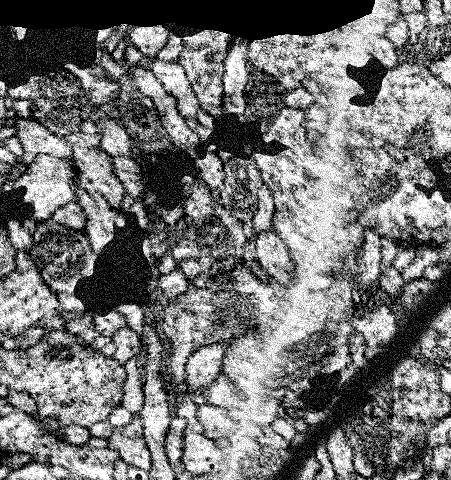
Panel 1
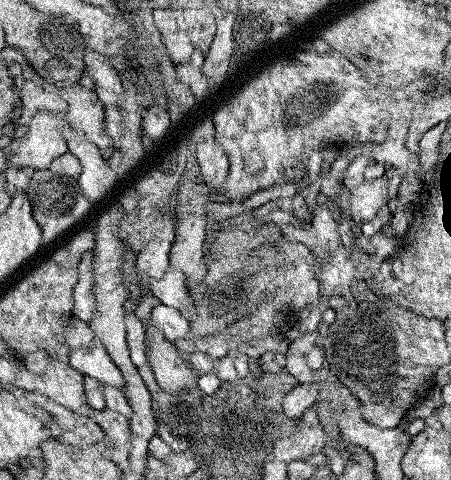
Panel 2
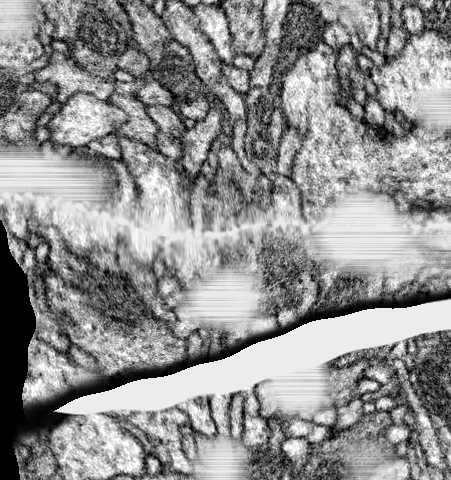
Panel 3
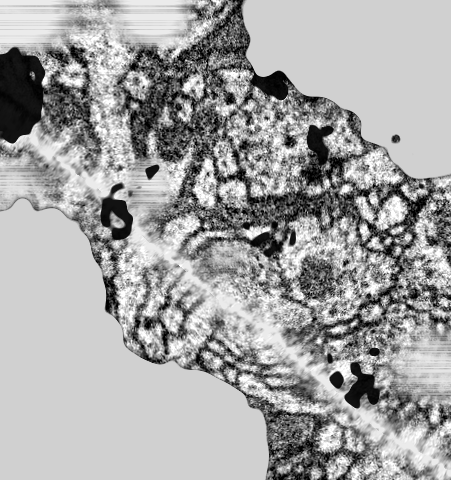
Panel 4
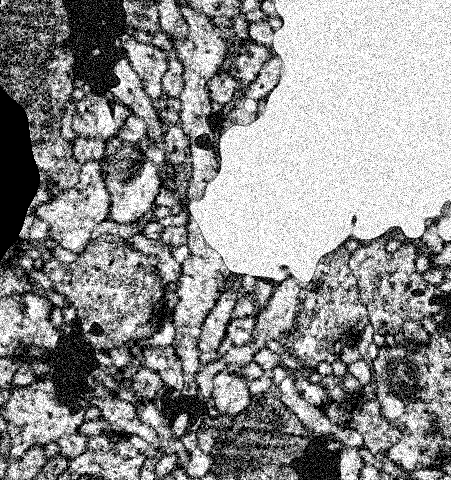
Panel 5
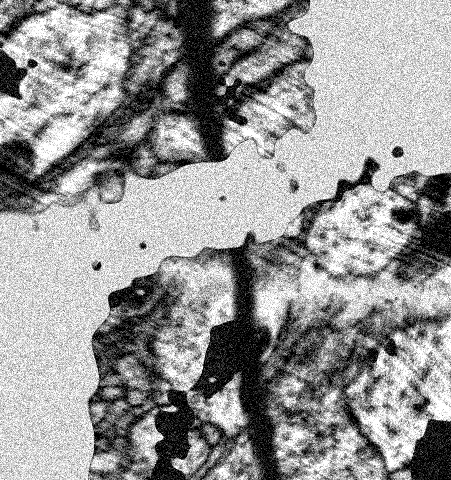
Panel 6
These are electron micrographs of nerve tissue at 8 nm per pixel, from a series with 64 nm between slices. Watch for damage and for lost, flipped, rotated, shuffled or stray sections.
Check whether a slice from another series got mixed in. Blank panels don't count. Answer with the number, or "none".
6

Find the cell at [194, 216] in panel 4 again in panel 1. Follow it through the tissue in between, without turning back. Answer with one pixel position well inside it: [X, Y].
[221, 394]

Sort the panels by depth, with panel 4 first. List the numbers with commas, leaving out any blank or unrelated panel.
4, 5, 2, 1, 3

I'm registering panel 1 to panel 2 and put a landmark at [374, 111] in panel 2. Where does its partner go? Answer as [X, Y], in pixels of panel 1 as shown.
[427, 204]

